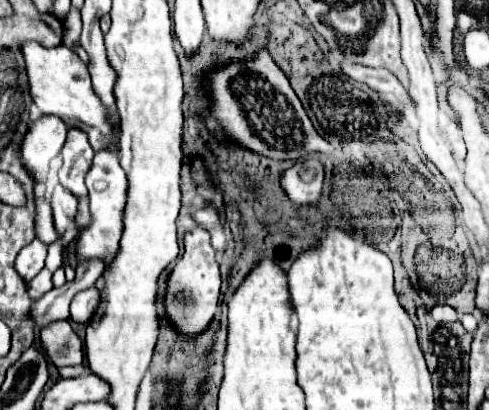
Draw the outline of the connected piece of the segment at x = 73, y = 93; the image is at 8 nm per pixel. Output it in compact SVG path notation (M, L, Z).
M26 41L22 45L22 53L26 57L30 93L32 93L34 103L42 109L42 113L56 115L68 127L86 131L88 141L94 151L108 149L116 139L114 127L110 125L110 113L106 113L106 105L102 105L102 101L98 101L98 95L92 89L92 81L90 81L86 63L64 45L60 45L56 49L46 49L36 41Z

